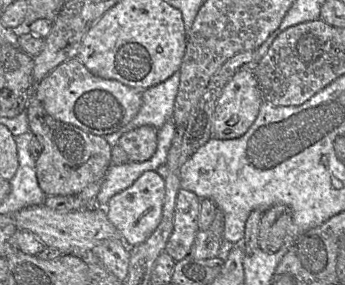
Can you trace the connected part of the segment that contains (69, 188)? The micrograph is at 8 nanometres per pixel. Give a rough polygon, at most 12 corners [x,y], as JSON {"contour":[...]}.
{"contour":[[34,87],[25,112],[43,147],[46,196],[102,181],[112,145],[52,117]]}

